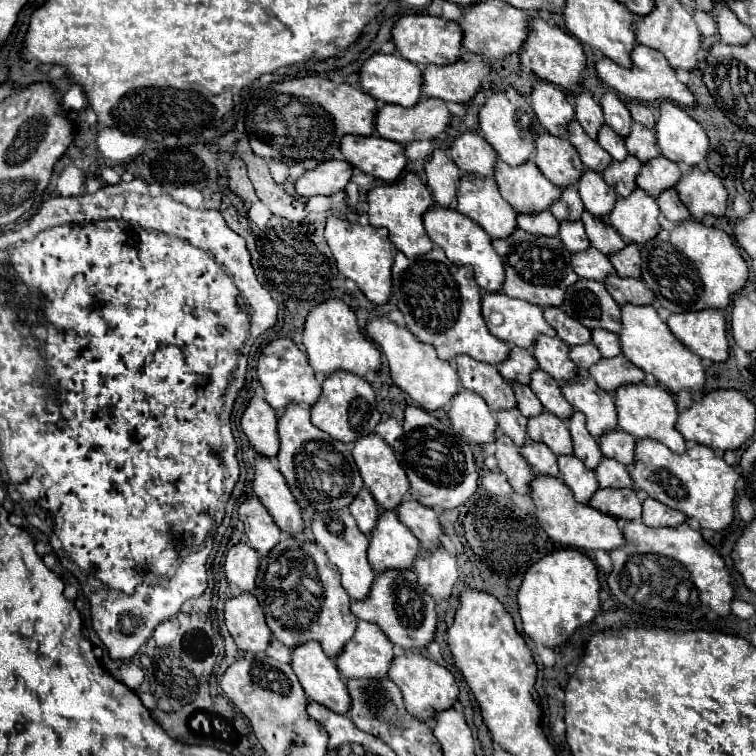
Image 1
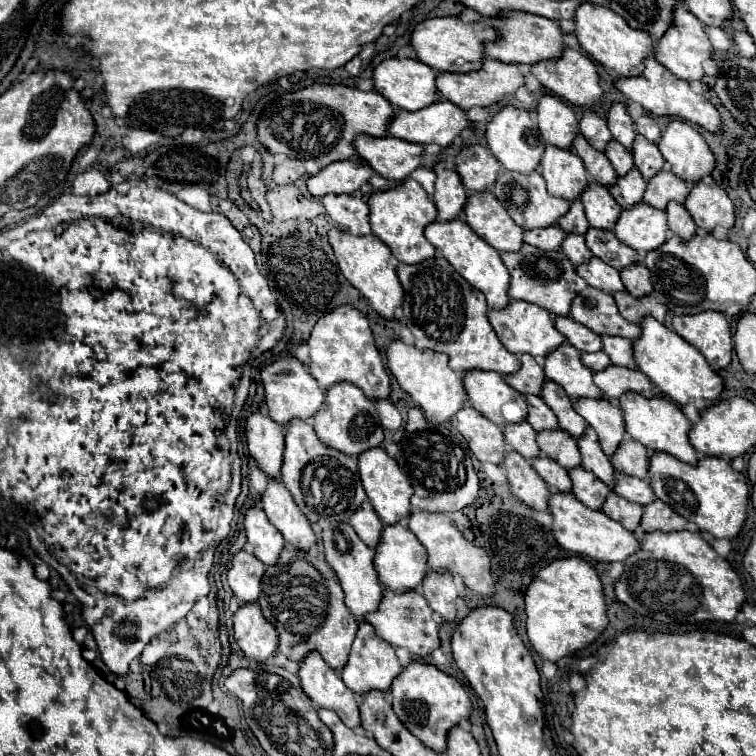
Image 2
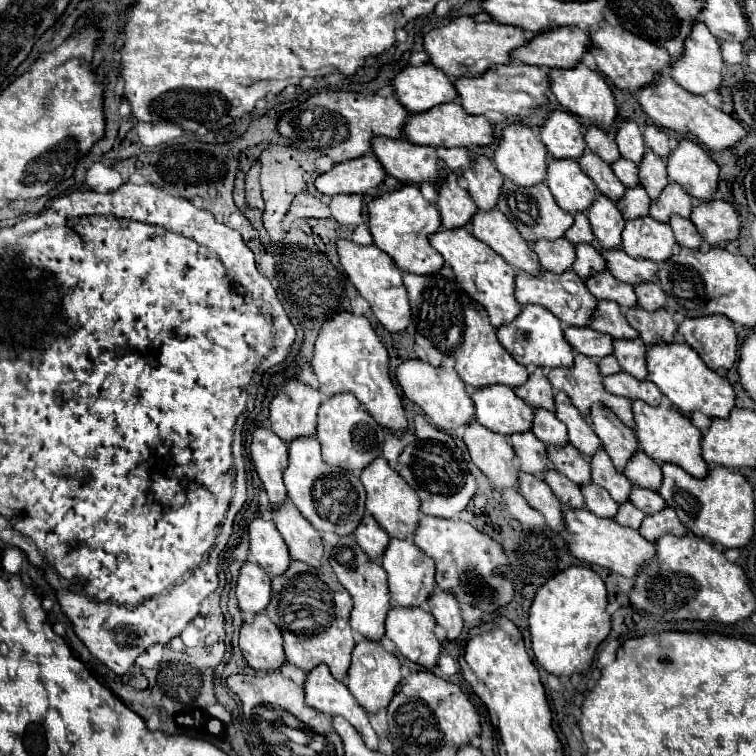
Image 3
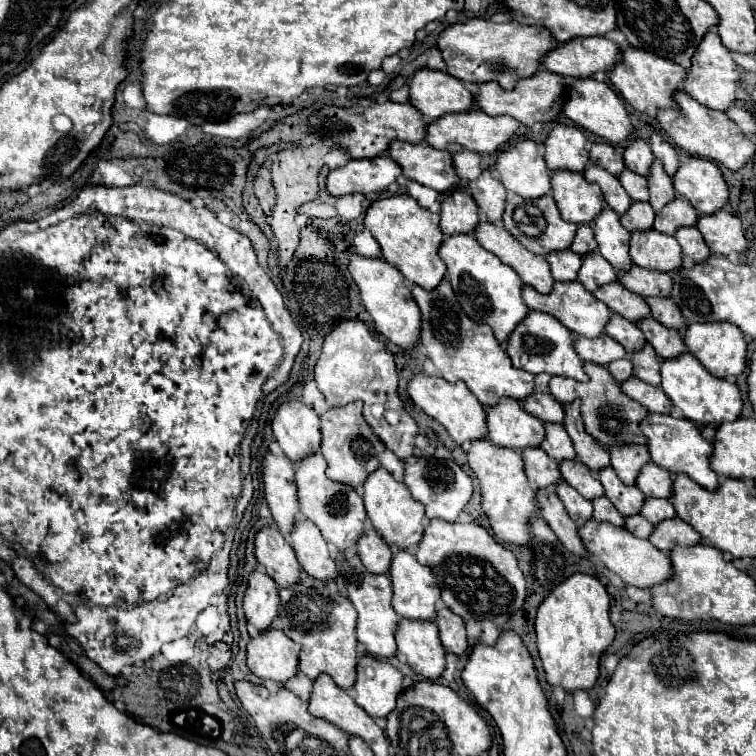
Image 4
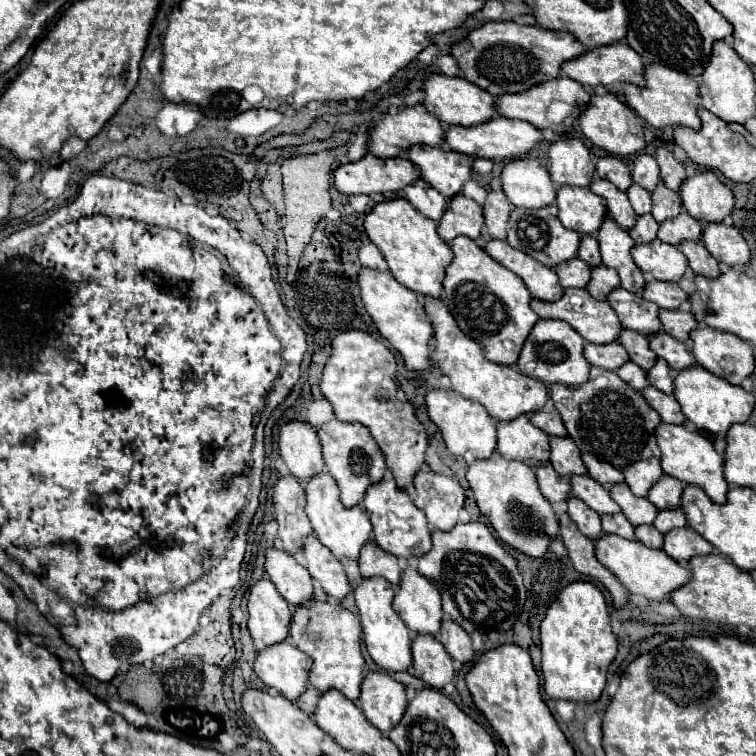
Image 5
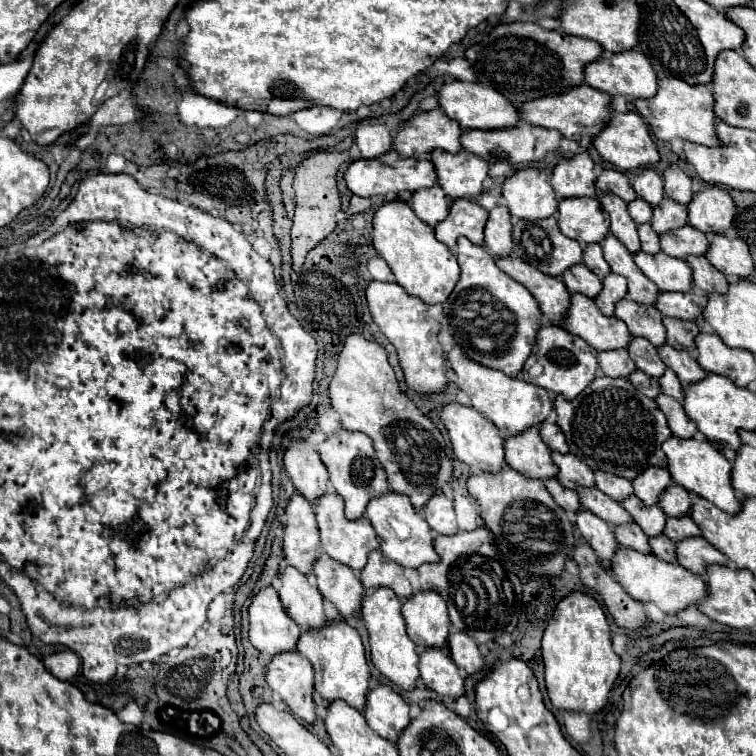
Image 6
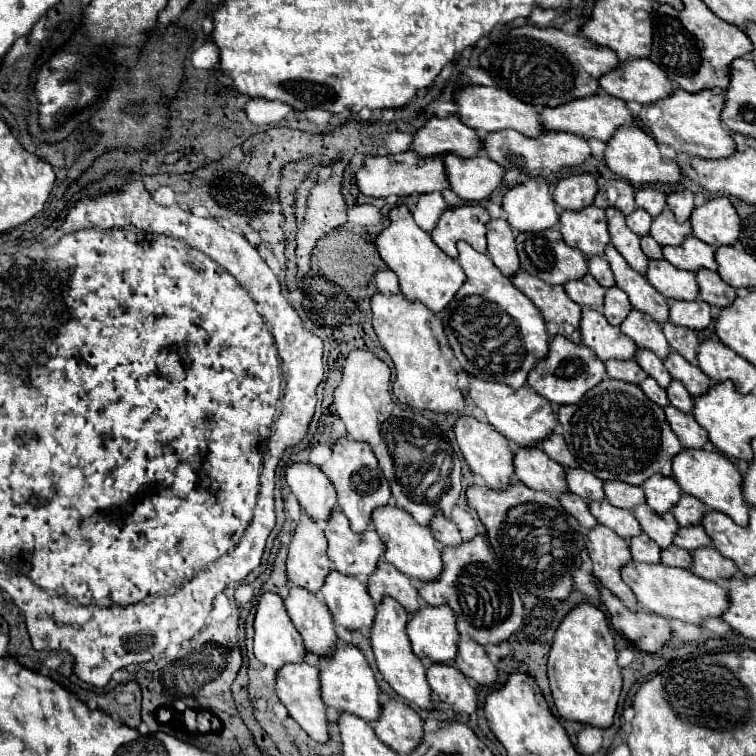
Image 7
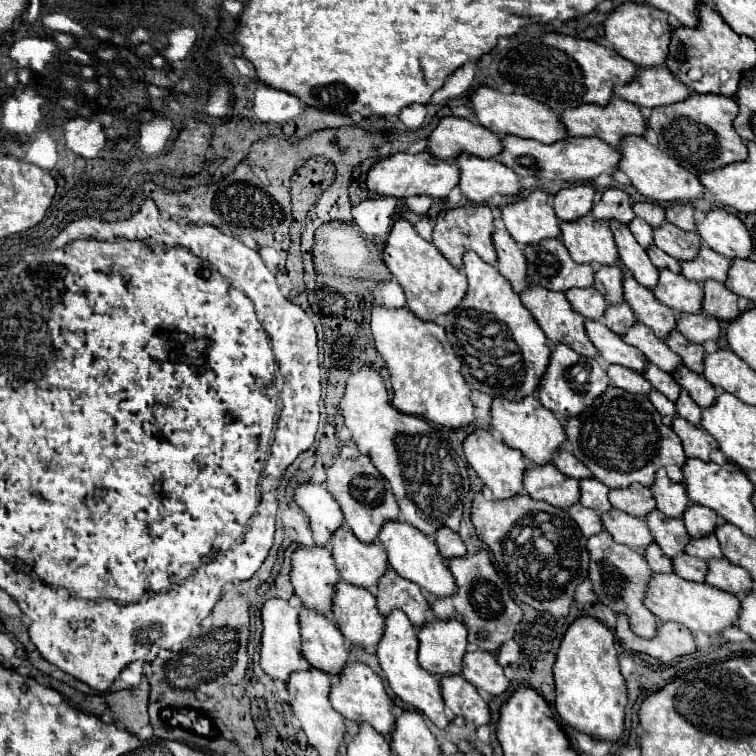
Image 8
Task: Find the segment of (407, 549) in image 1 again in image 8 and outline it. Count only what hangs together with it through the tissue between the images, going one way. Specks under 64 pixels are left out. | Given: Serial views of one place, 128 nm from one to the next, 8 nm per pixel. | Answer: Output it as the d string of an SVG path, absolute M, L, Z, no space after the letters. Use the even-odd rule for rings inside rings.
M432 620L418 628L418 662L432 674L458 674L466 654L466 628L458 620Z

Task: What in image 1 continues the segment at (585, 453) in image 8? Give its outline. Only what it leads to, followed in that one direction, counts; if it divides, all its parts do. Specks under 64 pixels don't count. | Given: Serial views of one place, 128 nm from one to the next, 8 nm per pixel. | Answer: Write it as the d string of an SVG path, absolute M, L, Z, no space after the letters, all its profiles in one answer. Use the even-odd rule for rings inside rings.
M544 334L538 336L532 346L532 354L538 360L538 366L554 380L564 382L576 376L576 366L568 358L568 346L560 338L550 338Z

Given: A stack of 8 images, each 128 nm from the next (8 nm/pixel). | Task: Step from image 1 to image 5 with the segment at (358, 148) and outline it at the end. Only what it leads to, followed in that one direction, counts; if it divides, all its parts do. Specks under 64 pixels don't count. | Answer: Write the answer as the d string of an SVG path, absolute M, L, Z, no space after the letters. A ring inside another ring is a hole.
M410 146L408 160L420 170L420 178L446 198L456 196L462 184L472 178L472 158L436 146Z

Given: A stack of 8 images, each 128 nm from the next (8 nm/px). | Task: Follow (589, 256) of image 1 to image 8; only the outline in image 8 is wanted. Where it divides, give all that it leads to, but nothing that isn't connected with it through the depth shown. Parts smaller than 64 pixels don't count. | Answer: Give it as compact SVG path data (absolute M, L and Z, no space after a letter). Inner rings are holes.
M636 322L626 332L626 336L622 334L622 340L626 344L636 346L650 362L654 362L664 372L672 372L678 364L682 364L680 356L676 352L672 352L664 340L654 336L654 332L650 332L650 328L642 326L642 322Z

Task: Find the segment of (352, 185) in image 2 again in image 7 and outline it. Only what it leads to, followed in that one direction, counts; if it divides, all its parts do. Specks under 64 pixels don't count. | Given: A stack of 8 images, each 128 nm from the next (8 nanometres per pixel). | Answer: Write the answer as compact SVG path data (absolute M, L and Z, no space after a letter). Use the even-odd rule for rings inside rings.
M406 150L396 156L368 156L364 166L356 172L356 186L362 194L374 198L388 198L388 196L410 196L410 194L428 194L428 192L442 192L450 184L446 180L444 164L440 156L422 158L412 150Z

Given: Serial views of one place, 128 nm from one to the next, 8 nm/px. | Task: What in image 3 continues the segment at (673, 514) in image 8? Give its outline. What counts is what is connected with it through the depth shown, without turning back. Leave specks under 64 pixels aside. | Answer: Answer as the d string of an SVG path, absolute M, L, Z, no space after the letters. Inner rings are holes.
M594 404L590 408L588 420L592 424L592 430L600 438L604 450L608 452L614 466L622 472L630 456L638 450L638 440L634 436L634 430L628 428L610 412L610 408L604 408L602 404Z

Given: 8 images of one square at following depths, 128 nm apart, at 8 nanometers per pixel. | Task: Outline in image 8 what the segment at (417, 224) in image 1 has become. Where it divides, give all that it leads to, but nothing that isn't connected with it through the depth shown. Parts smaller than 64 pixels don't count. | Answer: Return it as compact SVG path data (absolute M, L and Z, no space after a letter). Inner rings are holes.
M404 218L396 220L390 230L390 236L384 248L384 262L392 272L392 276L398 280L398 284L402 286L406 294L406 306L410 308L410 312L414 312L422 320L436 320L436 316L454 310L460 304L462 296L466 294L466 288L468 288L466 274L460 268L454 268L438 252L438 248L432 242L424 240L414 230L414 226Z

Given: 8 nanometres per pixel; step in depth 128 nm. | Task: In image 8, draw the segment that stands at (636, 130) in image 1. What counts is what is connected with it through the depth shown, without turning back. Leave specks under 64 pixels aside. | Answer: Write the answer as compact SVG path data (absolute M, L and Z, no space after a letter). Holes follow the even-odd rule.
M668 220L654 228L654 244L674 256L676 260L692 260L700 248L700 236L696 232L686 232Z

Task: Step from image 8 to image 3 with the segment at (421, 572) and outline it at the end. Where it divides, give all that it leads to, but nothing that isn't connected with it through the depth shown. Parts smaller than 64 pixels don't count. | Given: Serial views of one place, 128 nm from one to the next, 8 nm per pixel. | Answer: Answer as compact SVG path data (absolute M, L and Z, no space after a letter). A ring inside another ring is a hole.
M378 456L374 462L370 462L368 468L362 470L360 478L362 478L366 496L368 496L366 508L376 518L376 522L394 538L412 538L412 534L418 526L418 520L420 520L418 494L404 482L404 478L382 456Z

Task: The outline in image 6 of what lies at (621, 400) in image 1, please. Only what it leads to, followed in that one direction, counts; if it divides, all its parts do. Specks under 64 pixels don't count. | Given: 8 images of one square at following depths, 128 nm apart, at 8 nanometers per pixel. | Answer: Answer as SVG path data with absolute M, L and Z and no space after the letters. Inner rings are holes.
M670 436L662 450L668 458L668 472L672 476L672 482L684 486L686 490L710 500L714 506L728 514L736 514L740 508L740 500L736 498L732 486L730 486L730 470L732 464L722 456L718 448L714 448L708 440L696 440L696 438L678 438Z

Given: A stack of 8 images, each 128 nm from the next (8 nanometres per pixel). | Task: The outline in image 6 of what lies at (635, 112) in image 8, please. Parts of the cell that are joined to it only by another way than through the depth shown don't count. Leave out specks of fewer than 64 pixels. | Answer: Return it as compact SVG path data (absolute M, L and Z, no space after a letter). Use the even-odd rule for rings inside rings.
M580 84L580 86L564 90L562 94L542 96L542 98L536 98L536 100L520 104L518 106L518 116L524 122L532 124L532 126L558 130L564 138L580 140L580 134L594 136L596 132L600 132L600 128L608 122L608 116L610 116L608 106L610 106L610 96L608 94L602 94L602 92L594 90L588 84Z

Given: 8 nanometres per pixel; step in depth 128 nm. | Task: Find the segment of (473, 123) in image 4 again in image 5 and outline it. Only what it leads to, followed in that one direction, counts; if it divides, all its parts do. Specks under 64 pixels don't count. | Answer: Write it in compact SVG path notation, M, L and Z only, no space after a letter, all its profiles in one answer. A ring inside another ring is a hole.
M494 116L494 120L476 124L476 126L448 126L446 128L446 144L454 152L462 152L466 156L478 156L478 158L490 158L490 160L512 160L522 158L526 152L530 152L538 140L542 140L542 134L538 128L524 120L510 120L502 116Z

